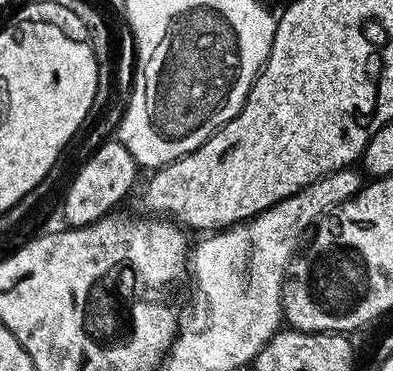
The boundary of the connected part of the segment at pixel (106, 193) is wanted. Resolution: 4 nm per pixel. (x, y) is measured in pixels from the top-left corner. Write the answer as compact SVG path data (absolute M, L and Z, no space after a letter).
M111 138L107 144L96 148L85 157L86 165L75 174L74 181L66 192L66 205L63 206L62 212L66 215L65 223L75 228L95 224L103 216L113 213L117 209L114 207L129 194L134 179L137 178L138 172L140 173L140 166L134 161L132 154L128 154L126 147L117 139Z

